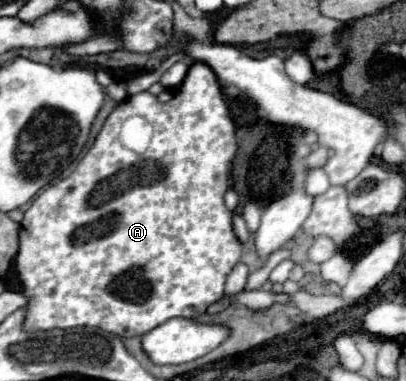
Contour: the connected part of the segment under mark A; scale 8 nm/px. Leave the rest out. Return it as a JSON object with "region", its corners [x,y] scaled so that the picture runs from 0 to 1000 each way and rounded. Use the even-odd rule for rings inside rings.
{"region":[[[478,163],[443,226],[443,241],[414,268],[389,268],[384,252],[374,252],[365,241],[330,247],[330,252],[310,257],[305,268],[296,268],[281,283],[281,294],[266,304],[266,315],[256,320],[256,331],[251,331],[241,362],[232,367],[232,378],[222,383],[222,394],[192,425],[187,446],[177,446],[177,457],[163,472],[148,472],[143,483],[118,488],[99,514],[84,520],[74,546],[59,556],[59,577],[49,583],[49,646],[44,646],[44,672],[39,672],[39,714],[44,714],[44,735],[59,756],[54,772],[69,782],[64,829],[54,845],[54,861],[64,861],[64,871],[133,866],[133,861],[163,866],[163,861],[187,861],[187,856],[217,856],[217,861],[261,866],[286,882],[325,887],[325,882],[350,882],[350,877],[369,871],[374,861],[404,850],[409,840],[419,840],[429,829],[478,840],[493,824],[502,824],[517,798],[527,798],[532,787],[542,787],[552,777],[557,730],[571,714],[571,703],[591,688],[591,667],[596,667],[596,640],[571,604],[571,556],[552,535],[552,504],[567,488],[562,483],[567,436],[581,409],[586,373],[581,373],[581,325],[567,310],[567,289],[557,278],[542,220],[532,205],[512,205],[512,184],[517,178],[507,168]],[[320,304],[350,304],[379,331],[379,357],[369,367],[369,383],[350,404],[310,394],[291,362],[300,320]]]}

